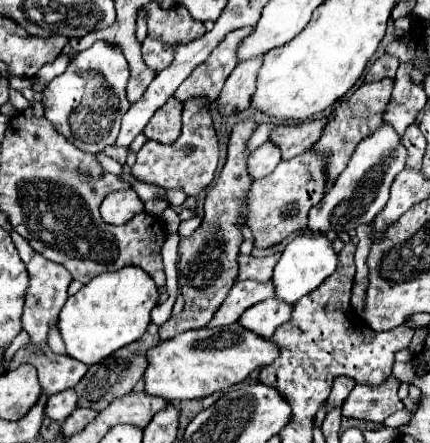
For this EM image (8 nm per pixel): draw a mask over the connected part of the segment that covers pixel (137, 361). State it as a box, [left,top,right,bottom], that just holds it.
[75,323,161,411]

